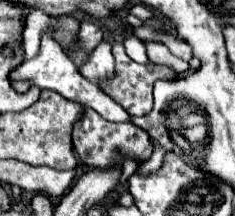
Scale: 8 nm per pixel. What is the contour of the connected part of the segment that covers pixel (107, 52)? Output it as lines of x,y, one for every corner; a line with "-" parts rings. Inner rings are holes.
101,41
91,53
89,59
79,67
81,75
93,83
101,83
109,77
113,77
113,55
111,55
111,45
107,41

